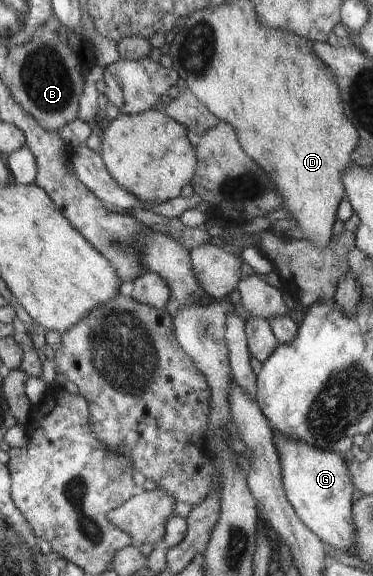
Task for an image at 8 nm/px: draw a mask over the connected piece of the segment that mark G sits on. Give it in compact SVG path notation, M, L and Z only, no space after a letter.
M274 433L273 439L281 465L283 489L299 519L322 543L345 552L351 550L356 539L352 510L357 494L348 473L349 457L321 450L307 441L297 441L281 433Z

